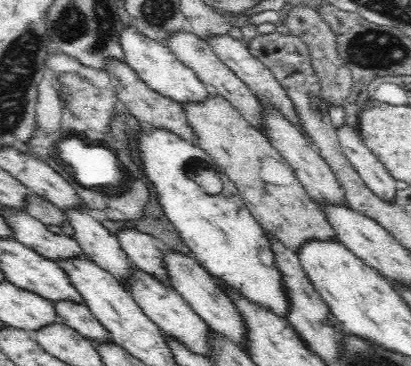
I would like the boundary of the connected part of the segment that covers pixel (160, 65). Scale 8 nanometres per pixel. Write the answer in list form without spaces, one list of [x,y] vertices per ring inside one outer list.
[[[124,27],[121,31],[120,44],[123,48],[123,61],[133,69],[145,85],[163,97],[167,97],[182,106],[185,103],[204,103],[212,90],[202,82],[196,73],[187,67],[169,49],[166,43],[153,41],[141,35],[134,27]]]

